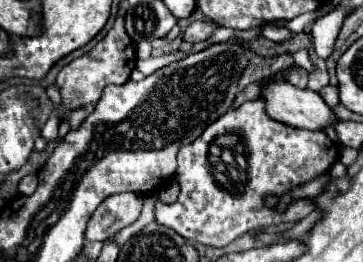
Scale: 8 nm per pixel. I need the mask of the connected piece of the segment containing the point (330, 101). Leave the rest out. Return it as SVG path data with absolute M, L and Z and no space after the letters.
M333 85L323 87L323 89L319 91L319 95L325 99L325 103L327 103L329 107L335 107L335 105L339 103L339 91L337 91L337 87L333 87Z

